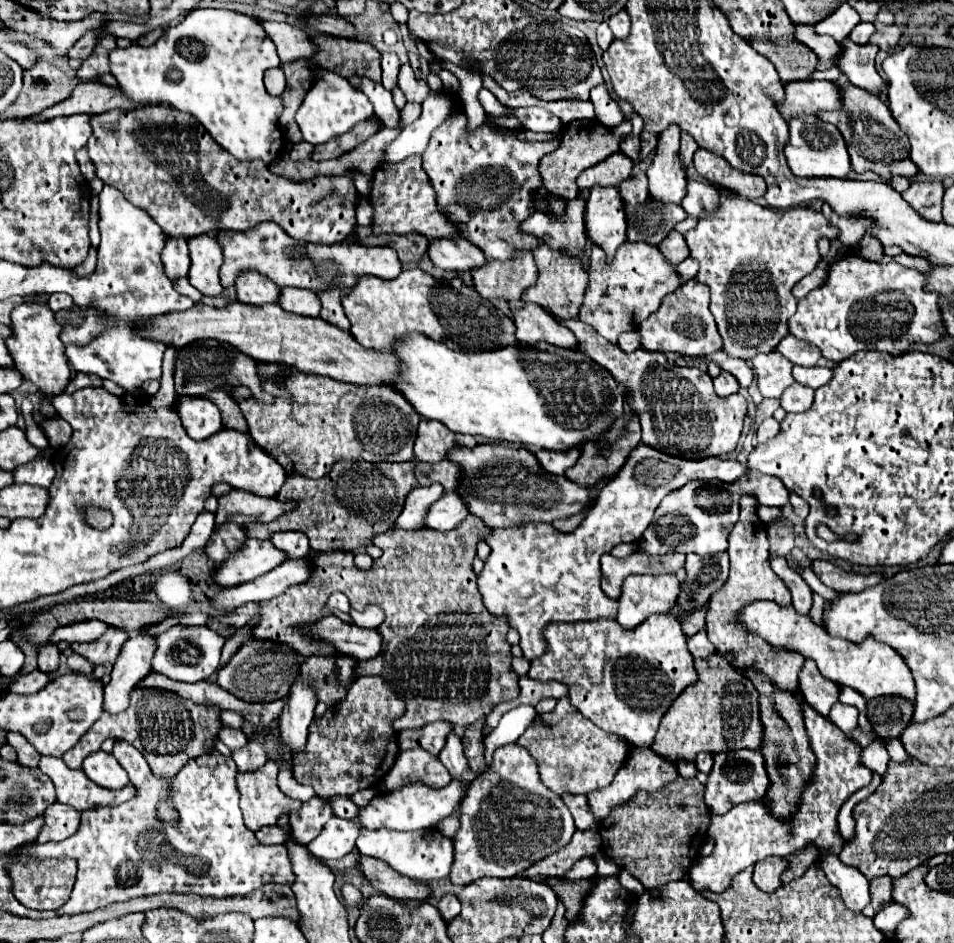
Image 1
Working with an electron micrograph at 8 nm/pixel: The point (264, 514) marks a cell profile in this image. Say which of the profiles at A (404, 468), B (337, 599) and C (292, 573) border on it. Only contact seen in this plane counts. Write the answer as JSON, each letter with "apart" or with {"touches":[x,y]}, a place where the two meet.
{"A":{"touches":[278,516]},"B":"apart","C":"apart"}

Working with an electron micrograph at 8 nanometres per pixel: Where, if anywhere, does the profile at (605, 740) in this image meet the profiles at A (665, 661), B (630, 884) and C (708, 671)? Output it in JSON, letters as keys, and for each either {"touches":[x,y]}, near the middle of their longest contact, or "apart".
{"A":{"touches":[596,724]},"B":"apart","C":"apart"}

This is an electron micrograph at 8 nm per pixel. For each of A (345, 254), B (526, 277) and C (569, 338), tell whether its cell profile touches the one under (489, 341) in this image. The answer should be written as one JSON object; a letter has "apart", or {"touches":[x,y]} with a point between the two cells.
{"A":{"touches":[378,277]},"B":{"touches":[480,294]},"C":{"touches":[515,327]}}

